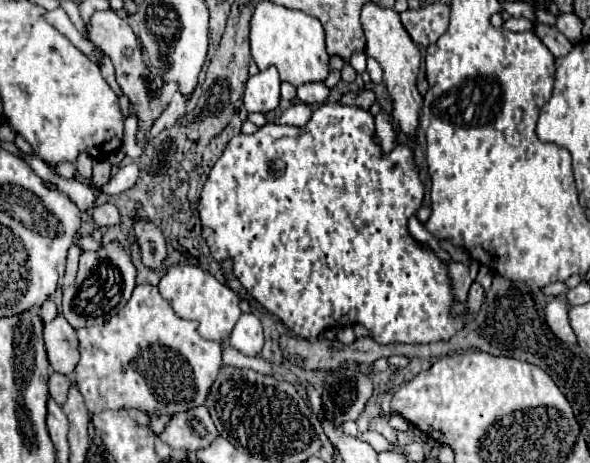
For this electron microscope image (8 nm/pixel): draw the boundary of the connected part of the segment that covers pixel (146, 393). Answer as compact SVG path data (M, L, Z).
M135 286L131 300L119 310L119 314L115 314L111 320L105 320L103 324L77 330L81 360L67 378L73 386L79 388L91 414L119 408L141 410L151 416L149 430L159 436L159 432L167 428L167 420L171 420L175 412L185 412L205 404L207 392L221 368L221 344L205 340L197 332L197 326L197 320L179 318L167 304L167 300L161 298L155 286Z

